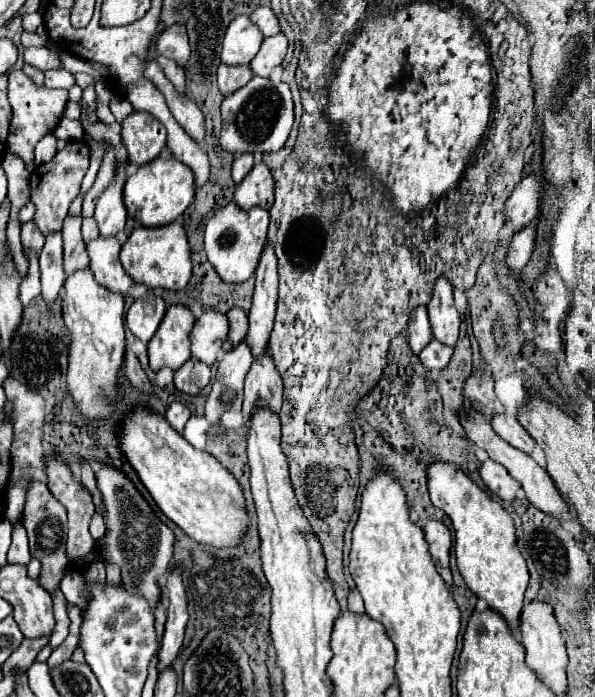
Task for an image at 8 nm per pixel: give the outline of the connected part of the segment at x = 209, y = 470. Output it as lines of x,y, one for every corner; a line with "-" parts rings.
134,410
126,416
120,430
120,446
158,508
192,540
214,548
242,544
250,524
244,492
234,474
212,454
196,450
162,416
148,410

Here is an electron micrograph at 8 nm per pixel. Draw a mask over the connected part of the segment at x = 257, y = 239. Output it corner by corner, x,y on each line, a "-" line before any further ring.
230,202
208,220
206,232
204,232
204,246
206,246
210,264
222,276
222,280
244,282
254,274
260,254
264,250
266,230
268,230
268,212
258,206
246,212
238,208
234,202

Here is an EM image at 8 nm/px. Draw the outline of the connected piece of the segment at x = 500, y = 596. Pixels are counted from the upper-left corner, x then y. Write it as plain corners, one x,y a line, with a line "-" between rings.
432,464
428,468
428,492
432,504
442,508
452,520
456,564
466,586
478,598
486,600
488,608
498,612
508,622
510,630
516,632
516,628
520,628
524,592
528,588
528,568
516,546
510,514
480,490
462,470
450,464

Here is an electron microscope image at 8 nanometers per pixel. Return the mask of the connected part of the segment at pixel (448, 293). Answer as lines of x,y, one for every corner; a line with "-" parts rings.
442,276
436,282
434,288
434,296
430,300
428,308
428,316
430,316
430,328
432,328
432,336
434,340
446,344
446,346
454,346
458,340
458,328
460,328
460,316
454,308
454,300
452,300
452,286
450,282

